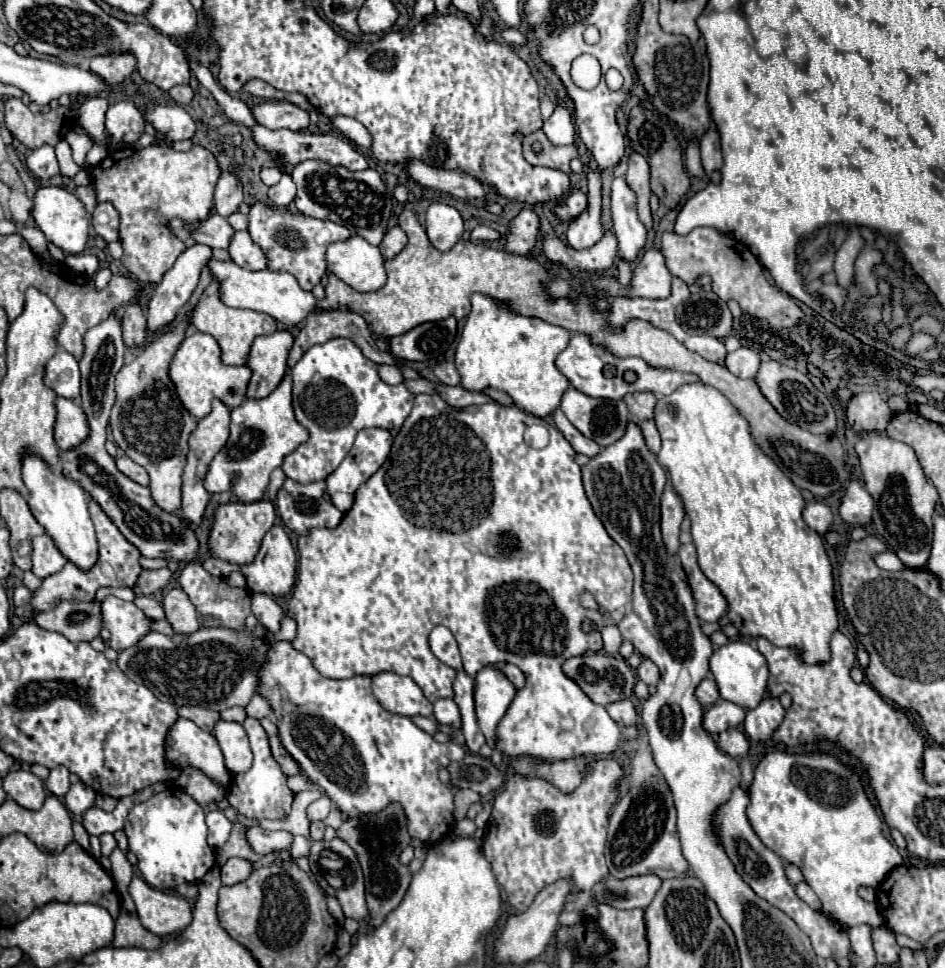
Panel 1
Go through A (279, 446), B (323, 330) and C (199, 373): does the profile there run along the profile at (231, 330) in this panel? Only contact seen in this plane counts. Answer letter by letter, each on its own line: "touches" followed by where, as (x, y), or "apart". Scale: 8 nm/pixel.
A: apart
B: apart
C: touches (220, 349)

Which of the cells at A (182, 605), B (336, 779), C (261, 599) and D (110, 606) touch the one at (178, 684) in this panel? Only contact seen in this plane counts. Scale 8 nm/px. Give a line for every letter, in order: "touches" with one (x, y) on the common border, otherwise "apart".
A: touches (190, 633)
B: touches (267, 660)
C: touches (271, 630)
D: touches (137, 642)

